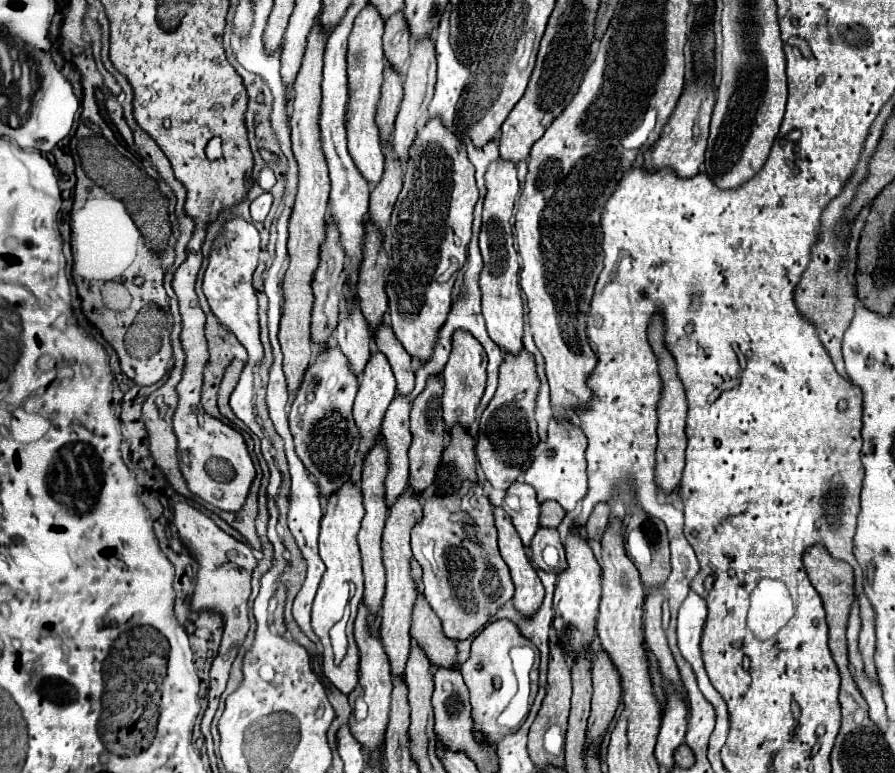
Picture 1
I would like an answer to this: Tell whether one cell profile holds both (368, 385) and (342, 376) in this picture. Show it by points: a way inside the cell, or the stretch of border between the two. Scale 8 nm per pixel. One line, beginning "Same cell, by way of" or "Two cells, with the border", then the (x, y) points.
Two cells, with the border (358, 377), (358, 392), (352, 411), (355, 424), (357, 424), (357, 428), (359, 428), (361, 433), (360, 449), (358, 449), (359, 458)

